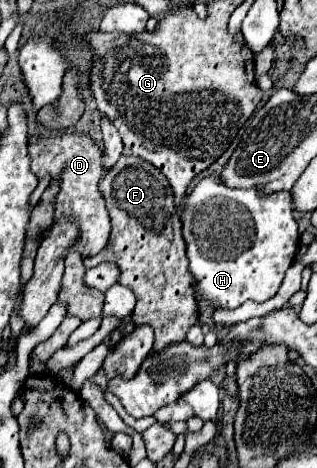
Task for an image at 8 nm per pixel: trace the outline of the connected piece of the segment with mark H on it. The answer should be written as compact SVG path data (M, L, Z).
M210 175L186 195L186 207L180 209L178 215L182 219L186 255L190 259L190 271L196 277L196 289L210 305L236 309L248 299L264 303L278 293L286 269L294 263L300 237L298 225L292 217L292 197L288 191L260 197L256 189L228 189L220 183L218 175Z

